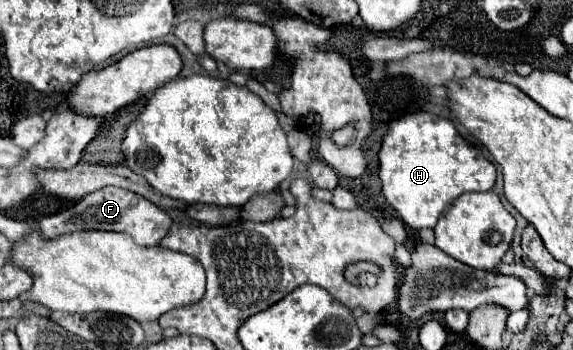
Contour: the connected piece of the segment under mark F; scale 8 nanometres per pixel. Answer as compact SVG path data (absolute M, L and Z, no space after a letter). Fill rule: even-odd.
M105 187L105 189L99 189L99 191L93 191L91 195L81 199L71 209L65 209L65 211L55 213L55 215L47 215L39 221L39 229L45 237L57 237L61 233L83 231L83 229L125 231L141 247L157 245L165 237L169 227L171 227L171 217L163 209L159 209L157 205L153 205L151 201L147 201L141 195L137 195L133 191L127 191L127 189L119 189L119 187Z

